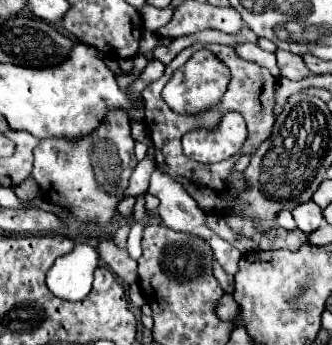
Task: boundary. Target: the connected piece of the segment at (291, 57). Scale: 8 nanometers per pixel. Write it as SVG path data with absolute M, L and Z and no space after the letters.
M277 49L275 55L277 55L277 65L279 65L283 77L287 77L291 81L299 81L299 79L305 79L311 73L311 71L307 71L307 65L303 63L301 55L281 51L281 49Z

